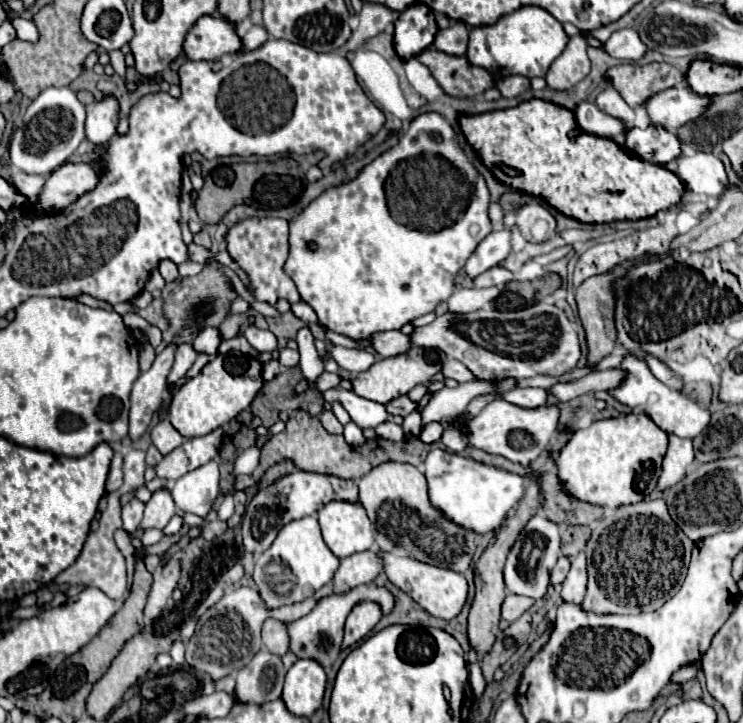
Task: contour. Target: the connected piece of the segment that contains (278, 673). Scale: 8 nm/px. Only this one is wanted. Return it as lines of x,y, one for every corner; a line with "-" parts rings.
262,649
238,671
236,695
242,703
266,703
278,699
284,685
286,667
278,655

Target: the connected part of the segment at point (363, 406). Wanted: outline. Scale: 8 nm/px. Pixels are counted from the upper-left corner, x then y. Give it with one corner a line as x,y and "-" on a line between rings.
338,387
338,389
330,389
330,391
326,391
326,393
330,393
330,395
328,395
328,397
332,399
330,403
340,401
340,403
344,405
344,409
348,411
350,419
352,419
358,427
362,427
362,429
366,429
366,427
376,427
376,425
380,425
380,423
390,421
390,417
392,417
392,415
386,411
384,405
374,403
374,401
368,401
368,399
364,399
364,397
358,397
354,391
346,391
346,389

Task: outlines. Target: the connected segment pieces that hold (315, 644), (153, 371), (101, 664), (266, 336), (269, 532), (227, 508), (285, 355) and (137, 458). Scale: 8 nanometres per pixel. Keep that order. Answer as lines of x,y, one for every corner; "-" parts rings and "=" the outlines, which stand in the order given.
374,583
370,585
360,585
354,587
352,591
346,591
344,595
328,595
322,597
316,607
302,619
288,623
288,635
290,635
290,651
294,651
298,657
306,657
306,659
314,659
320,661
324,667
330,667
336,663
336,659
340,657
340,645
342,645
342,631
344,631
344,621
348,617
348,613
352,611
352,607
356,607
356,603
362,601
372,601
376,605
380,605
382,615
390,615
396,607
396,597
390,589
386,587
378,587
=
184,329
176,341
166,347
160,355
156,355
156,361
148,371
141,372
132,393
130,393
130,439
136,441
150,425
152,415
160,408
162,393
166,389
166,379
174,361
174,347
176,343
190,343
194,337
192,329
=
142,557
136,559
136,571
134,571
134,581
132,581
132,589
130,589
130,597
124,601
124,607
108,621
108,627
104,627
104,631
100,631
100,635
96,635
96,639
92,639
92,643
84,645
84,667
88,667
88,671
84,675
92,675
92,677
102,677
106,673
106,669
110,667
112,659
120,653
120,649
124,647
124,643
134,637
136,633
140,633
142,627
142,611
146,605
146,597
152,585
152,575
148,573
148,569
144,567
=
246,325
242,329
242,335
248,339
248,343
256,351
268,351
268,353
272,353
276,349
276,337
274,337
274,333
258,329
256,325
=
292,471
290,475
278,479
272,487
258,491
254,499
248,503
244,519
242,519
242,539
244,539
244,549
250,551
252,555
260,555
266,551
282,525
302,519
306,515
314,515
320,511
326,503
330,501
348,501
356,503
358,501
358,487
354,481
338,479
338,477
328,477
328,475
314,475
314,473
304,473
304,471
=
228,494
225,498
222,504
220,505
220,508
217,511
218,518
222,521
227,521
235,511
235,505
233,496
231,494
=
282,349
280,351
280,357
278,357
278,361
280,361
280,365
286,365
286,367
294,367
294,365
298,365
298,351
292,351
292,349
=
130,449
124,455
124,485
118,489
118,495
122,493
130,493
136,487
144,485
144,471
146,471
146,461
144,461
144,451
140,449

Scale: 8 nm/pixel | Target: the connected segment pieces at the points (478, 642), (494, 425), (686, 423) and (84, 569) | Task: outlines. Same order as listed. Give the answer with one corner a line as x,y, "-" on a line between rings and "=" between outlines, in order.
530,483
528,489
526,489
524,499
520,501
520,505
516,509
516,515
512,519
504,521
504,525
494,531
494,537
492,537
490,545
486,547
486,551
482,553
482,557
476,563
476,569
474,569
476,595
474,595
470,615
468,615
468,637
470,637
470,645
478,651
478,655
490,651
490,647
496,639
498,621
500,621
500,605
506,597
506,587
504,587
504,579
502,579
502,567
506,563
506,553
510,551
512,543
516,541
516,537
522,531
522,527
526,525
526,521
536,513
536,507
540,507
540,489
538,489
536,483
=
502,399
486,405
478,417
470,419
466,425
468,443
476,449
482,449
492,455
506,457
521,465
530,465
556,435
558,425
558,409
556,407
538,407
538,409
522,409
510,405
=
628,353
616,369
620,369
620,371
624,373
624,377
622,377
620,385
618,385
616,389
610,389
608,393
610,393
618,403
630,407
632,413
644,413
644,415
648,415
660,429
664,429
666,433
674,433
674,435
678,435
678,437
690,437
690,439
696,437
696,435
708,425
710,413
704,411
704,409
700,409
700,407
696,405
696,401
660,383
660,381
652,375
652,371
650,371
650,367
648,367
648,363
646,363
644,359
640,359
640,357
636,357
636,355
=
100,515
96,533
88,533
88,539
84,543
82,553
78,555
78,559
68,569
64,569
56,577
56,583
60,583
60,585
84,583
84,585
102,589
110,599
120,599
126,591
126,565
124,565
122,553
118,551
116,543
114,543
114,531
120,527
122,527
120,515

